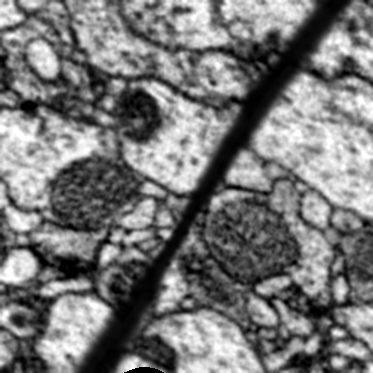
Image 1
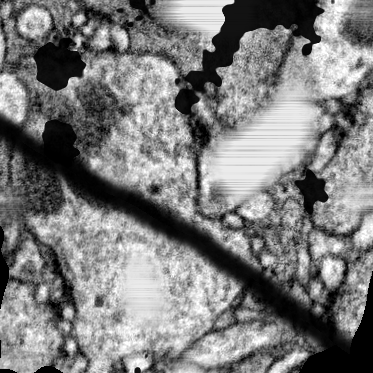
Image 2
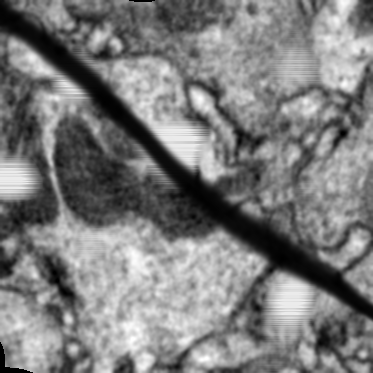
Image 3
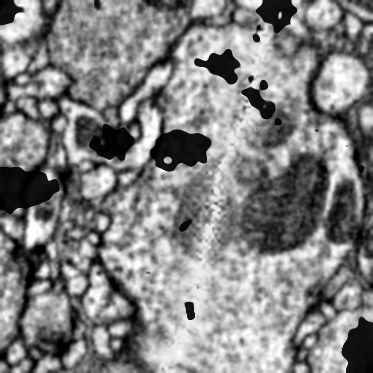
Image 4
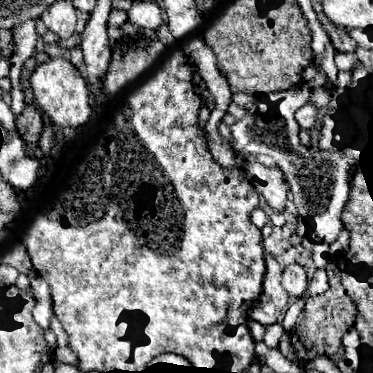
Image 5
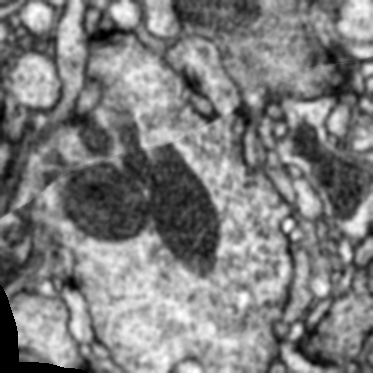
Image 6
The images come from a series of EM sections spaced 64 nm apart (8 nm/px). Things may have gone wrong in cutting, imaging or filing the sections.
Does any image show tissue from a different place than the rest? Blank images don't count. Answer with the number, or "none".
1

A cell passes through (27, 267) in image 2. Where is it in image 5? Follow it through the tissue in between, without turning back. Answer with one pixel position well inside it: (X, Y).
(3, 274)

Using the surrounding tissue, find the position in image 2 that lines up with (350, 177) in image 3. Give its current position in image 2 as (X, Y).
(358, 171)

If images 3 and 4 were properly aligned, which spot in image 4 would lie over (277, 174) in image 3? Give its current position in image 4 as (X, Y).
(76, 141)

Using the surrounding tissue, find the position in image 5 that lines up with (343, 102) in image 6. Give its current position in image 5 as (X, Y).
(316, 96)

